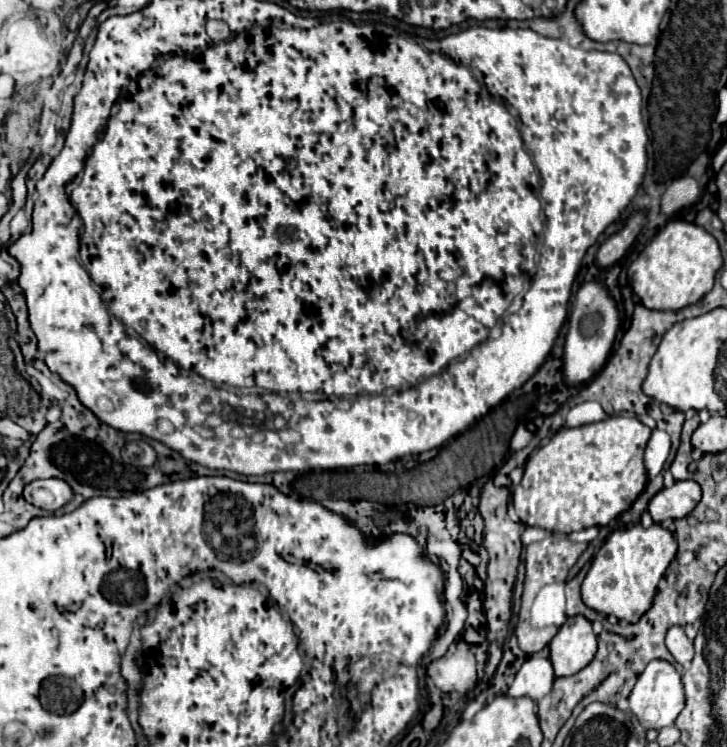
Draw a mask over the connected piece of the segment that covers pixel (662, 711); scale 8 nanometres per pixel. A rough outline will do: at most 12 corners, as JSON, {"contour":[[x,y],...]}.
{"contour":[[651,661],[629,695],[645,729],[673,725],[683,707],[681,675]]}

